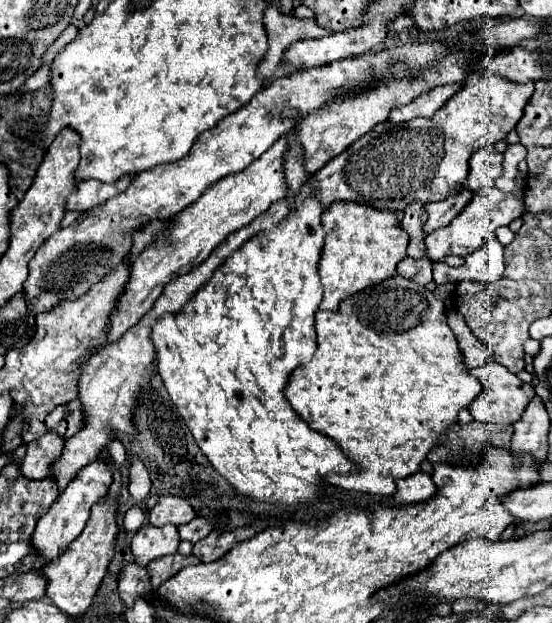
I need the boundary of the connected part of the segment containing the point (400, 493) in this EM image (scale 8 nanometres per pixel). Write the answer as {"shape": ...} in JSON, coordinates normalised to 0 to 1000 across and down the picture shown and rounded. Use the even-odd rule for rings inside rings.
{"shape":[[[759,756],[759,759],[748,759],[745,766],[719,772],[719,788],[712,791],[712,801],[719,807],[763,807],[770,801],[781,801],[788,788],[792,782],[781,762],[770,762],[766,756]]]}

